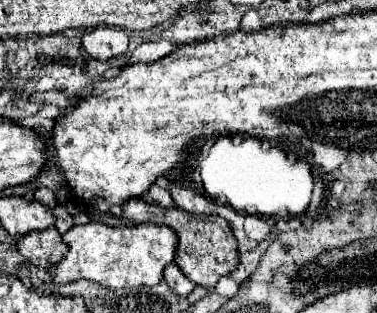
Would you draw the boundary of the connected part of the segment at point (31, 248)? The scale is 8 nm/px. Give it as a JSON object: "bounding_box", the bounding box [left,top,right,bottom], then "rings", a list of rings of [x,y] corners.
{"bounding_box":[18,227,68,269],"rings":[[[48,227],[44,231],[32,231],[18,241],[18,251],[26,259],[26,263],[50,269],[54,267],[68,251],[56,227]]]}

